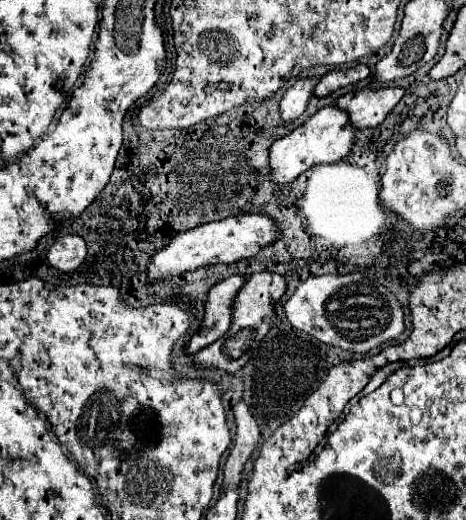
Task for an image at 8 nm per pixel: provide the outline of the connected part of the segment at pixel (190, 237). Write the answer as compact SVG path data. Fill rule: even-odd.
M265 213L257 215L237 215L227 217L221 221L211 221L205 225L199 225L195 229L189 229L185 233L177 233L171 243L163 249L159 249L149 263L149 279L157 281L161 277L181 275L185 271L193 271L205 265L215 263L235 263L241 259L251 259L257 255L259 249L273 245L279 239L279 225Z

